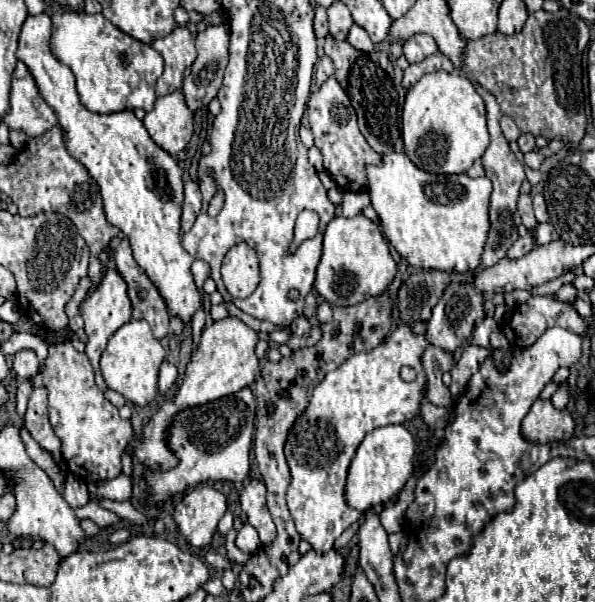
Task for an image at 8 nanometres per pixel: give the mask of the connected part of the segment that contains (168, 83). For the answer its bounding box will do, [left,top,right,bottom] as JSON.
[150,27,196,95]

